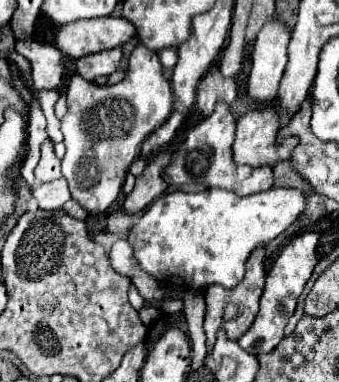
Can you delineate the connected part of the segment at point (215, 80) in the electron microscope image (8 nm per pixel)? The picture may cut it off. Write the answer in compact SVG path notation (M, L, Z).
M210 69L198 85L196 105L198 105L200 113L204 117L208 117L214 111L214 105L218 99L232 105L232 101L236 99L236 83L234 83L234 79L222 77L218 69Z

